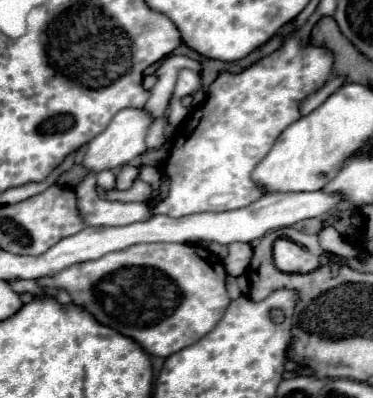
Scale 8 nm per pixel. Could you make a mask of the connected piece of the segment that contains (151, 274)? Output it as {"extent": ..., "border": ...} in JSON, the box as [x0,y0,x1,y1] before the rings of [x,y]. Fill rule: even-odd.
{"extent":[40,243,230,357],"border":[[[144,243],[122,251],[106,253],[100,259],[78,263],[62,273],[40,279],[42,287],[66,289],[76,305],[84,305],[100,323],[138,341],[150,355],[170,357],[172,353],[194,345],[200,337],[214,329],[222,319],[230,297],[226,293],[226,269],[222,259],[200,245],[188,243]]]}

